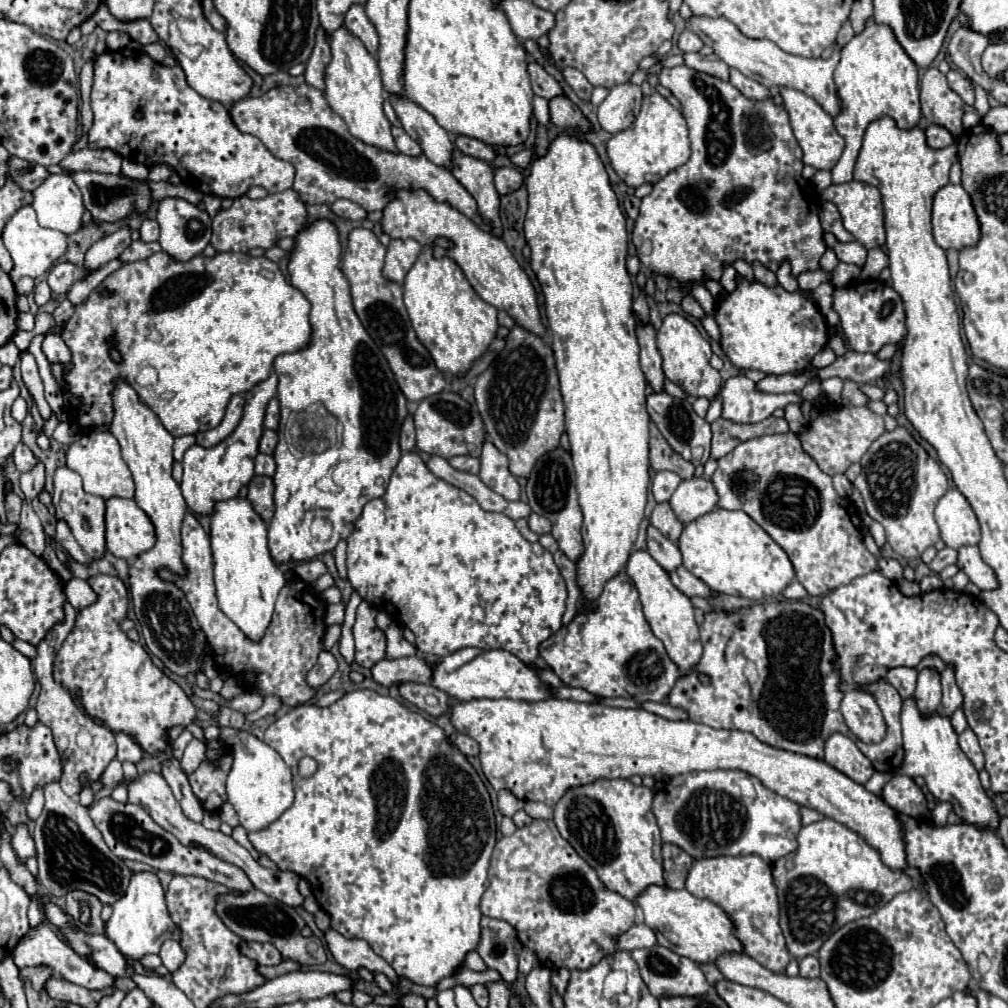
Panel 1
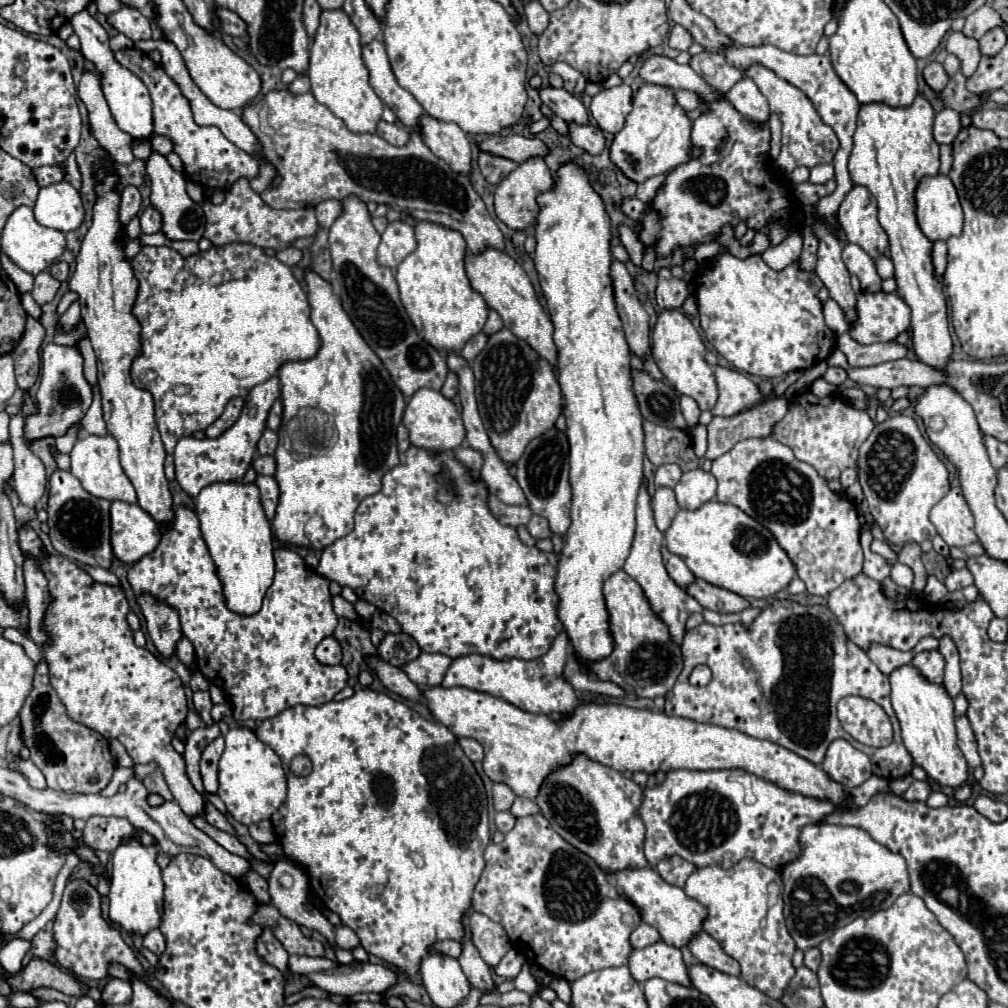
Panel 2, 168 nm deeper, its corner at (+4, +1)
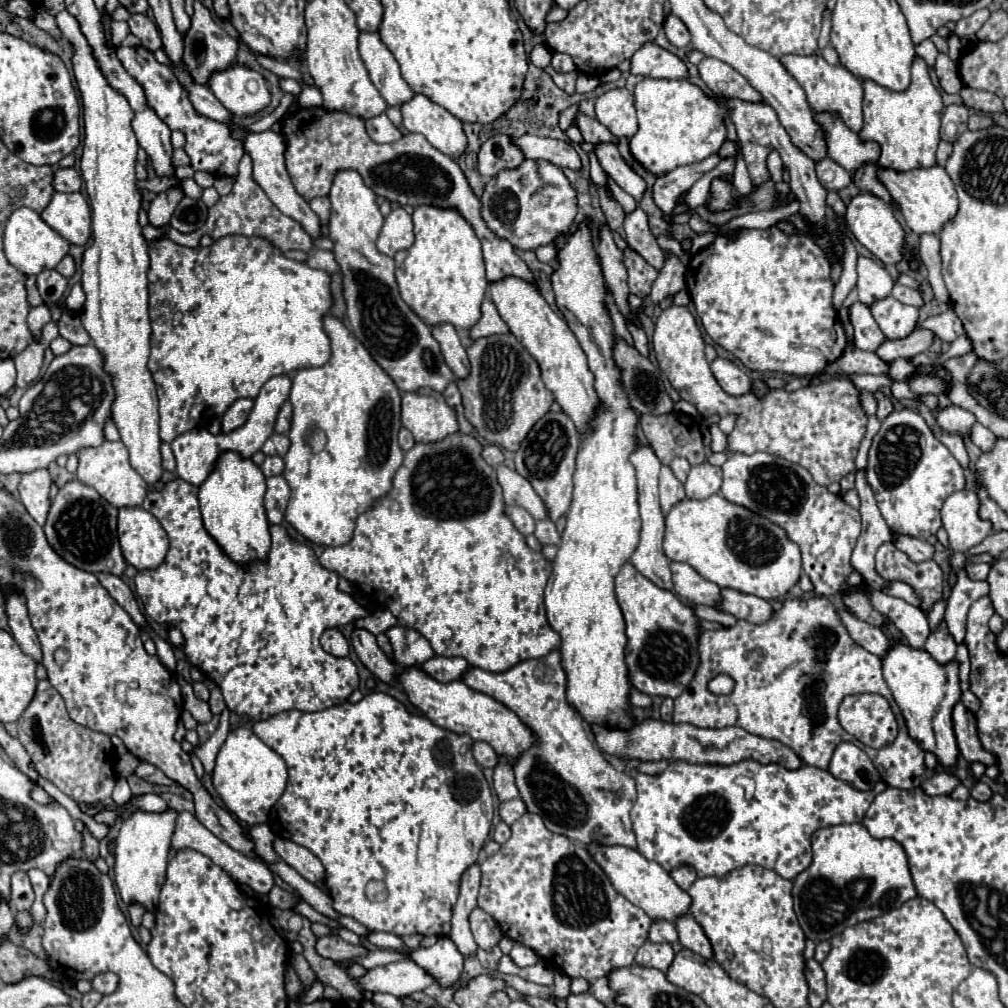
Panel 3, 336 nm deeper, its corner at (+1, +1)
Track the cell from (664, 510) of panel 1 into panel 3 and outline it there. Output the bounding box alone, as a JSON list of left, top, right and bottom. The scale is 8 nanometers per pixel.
[659,467,685,515]

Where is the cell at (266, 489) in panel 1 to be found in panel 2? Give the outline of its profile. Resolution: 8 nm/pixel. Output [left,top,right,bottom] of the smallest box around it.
[256,475,280,521]

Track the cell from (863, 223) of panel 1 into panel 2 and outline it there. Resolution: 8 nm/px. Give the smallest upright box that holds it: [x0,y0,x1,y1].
[838,187,888,259]

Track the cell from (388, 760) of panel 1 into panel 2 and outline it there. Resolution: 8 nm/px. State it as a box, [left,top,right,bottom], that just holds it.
[256,689,490,975]

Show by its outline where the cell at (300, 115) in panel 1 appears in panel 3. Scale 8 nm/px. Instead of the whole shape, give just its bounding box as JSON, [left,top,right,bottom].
[281,109,533,283]

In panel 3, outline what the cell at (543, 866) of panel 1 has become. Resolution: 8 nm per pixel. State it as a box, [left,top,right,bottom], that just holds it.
[479,813,653,981]

